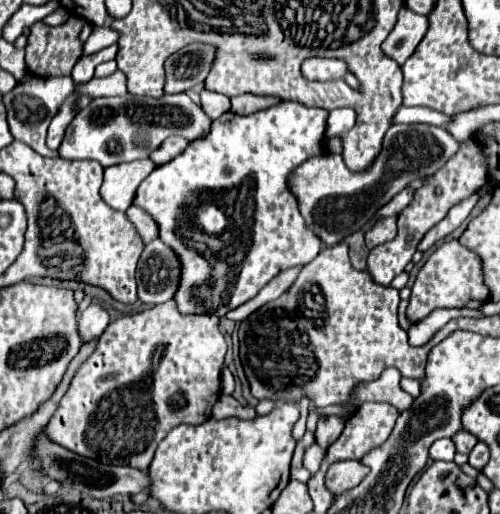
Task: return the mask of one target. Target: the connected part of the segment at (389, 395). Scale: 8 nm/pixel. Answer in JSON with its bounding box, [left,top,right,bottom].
[316,368,414,420]

